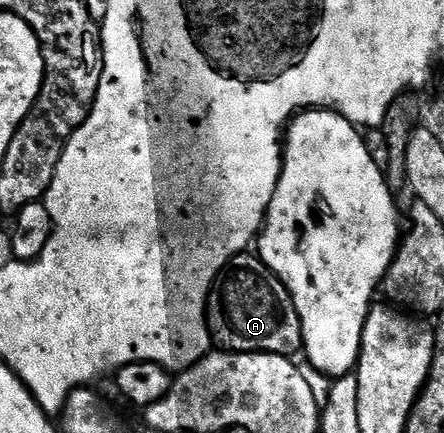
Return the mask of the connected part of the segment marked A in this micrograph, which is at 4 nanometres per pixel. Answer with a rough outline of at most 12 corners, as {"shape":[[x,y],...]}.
{"shape":[[254,254],[232,257],[206,300],[213,343],[294,358],[302,323]]}

